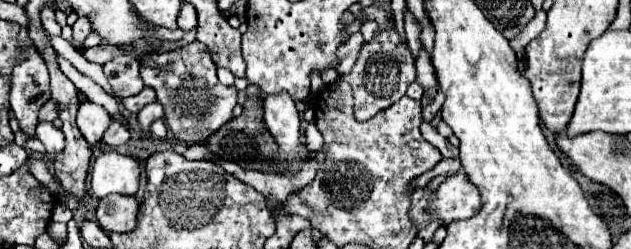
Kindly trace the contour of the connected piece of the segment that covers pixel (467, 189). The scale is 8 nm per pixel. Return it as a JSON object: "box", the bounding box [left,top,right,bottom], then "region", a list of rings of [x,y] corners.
{"box":[427,172,481,226],"region":[[[455,172],[435,190],[433,200],[427,206],[431,218],[439,218],[443,226],[471,218],[481,210],[481,198],[473,182],[465,176],[465,172]]]}

